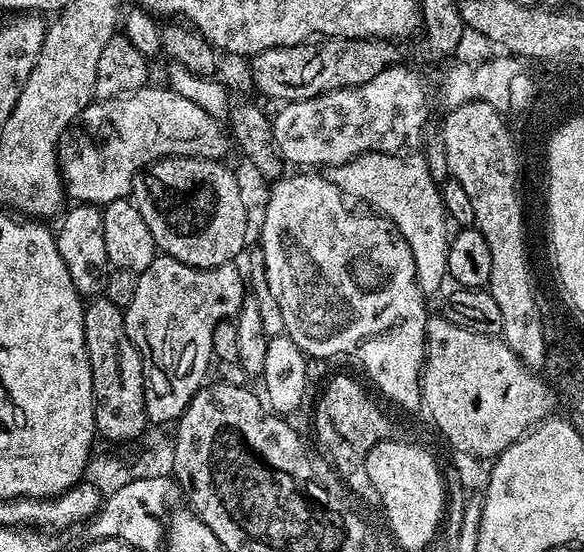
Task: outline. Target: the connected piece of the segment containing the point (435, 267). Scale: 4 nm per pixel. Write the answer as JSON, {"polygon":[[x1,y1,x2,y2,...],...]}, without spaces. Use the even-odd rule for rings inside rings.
{"polygon":[[410,151,405,155,402,153,361,153,358,157,353,157,351,161,345,161,342,165,336,165,325,170,324,176,327,180,331,181,338,190,340,190,347,198,353,199,353,197,359,197,362,201,367,201,371,205,371,210,377,211,381,216,388,218,390,222,400,231,400,235,404,235,404,239,408,243,408,247,412,247,412,255,414,256,414,262,416,263,416,283,420,287,420,291,423,295,431,295,430,293,441,294,443,292,442,284,447,284,448,274,446,268,448,267,448,251,450,250,450,237,448,232,446,233,446,225,448,226,448,218,446,216,446,208,442,205,442,191,439,184,435,182,430,172,428,171,425,156,421,152]]}

